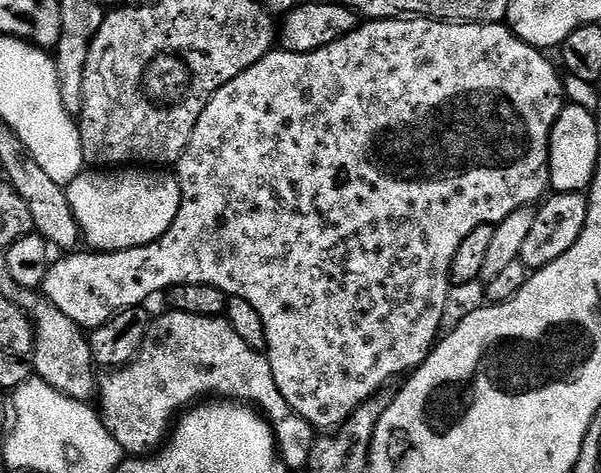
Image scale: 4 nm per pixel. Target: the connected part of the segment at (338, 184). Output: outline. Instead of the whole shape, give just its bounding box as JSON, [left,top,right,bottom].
[41,17,564,429]

